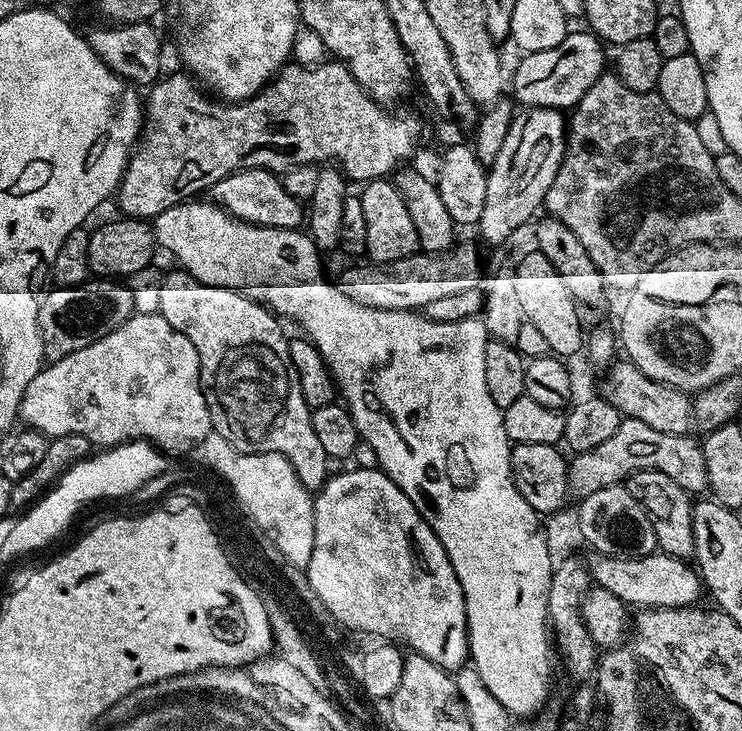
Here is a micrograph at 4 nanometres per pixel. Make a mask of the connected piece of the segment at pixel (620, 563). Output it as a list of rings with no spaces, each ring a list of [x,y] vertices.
[[[655,551],[651,556],[601,556],[595,557],[596,561],[591,561],[590,571],[592,573],[593,585],[602,590],[610,590],[610,594],[629,606],[637,609],[645,608],[687,608],[695,605],[696,600],[702,596],[702,581],[697,569],[688,560],[679,560],[673,556],[667,556],[662,551]]]

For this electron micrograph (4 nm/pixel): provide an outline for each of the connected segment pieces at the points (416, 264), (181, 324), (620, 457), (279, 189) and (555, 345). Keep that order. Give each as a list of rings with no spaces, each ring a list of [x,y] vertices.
[[[460,244],[447,252],[421,252],[412,256],[398,258],[398,262],[373,264],[360,262],[357,268],[348,268],[344,277],[338,280],[343,290],[354,302],[365,304],[368,308],[382,310],[422,310],[438,298],[447,298],[450,294],[459,294],[461,290],[470,290],[481,283],[480,256],[472,244]]]
[[[165,271],[161,278],[158,315],[166,318],[166,322],[178,330],[178,334],[186,334],[194,350],[198,350],[200,389],[204,392],[206,406],[210,410],[212,431],[222,434],[222,438],[226,438],[226,442],[230,442],[237,453],[273,452],[277,458],[284,459],[285,456],[293,468],[291,471],[299,487],[305,493],[319,492],[330,475],[330,457],[326,450],[322,450],[322,445],[314,435],[312,409],[302,394],[294,362],[290,362],[289,337],[284,336],[285,325],[259,299],[251,300],[243,291],[203,284],[188,272],[175,271]]]
[[[631,418],[621,419],[618,430],[614,430],[614,435],[607,442],[594,446],[594,450],[575,453],[568,460],[569,493],[577,501],[582,501],[597,490],[606,490],[606,486],[624,484],[638,470],[658,470],[658,474],[666,474],[666,478],[678,482],[682,490],[690,494],[703,493],[708,486],[706,458],[701,441],[694,437],[692,434],[662,434],[662,430],[646,426],[646,422]]]
[[[243,168],[226,178],[222,178],[210,190],[211,203],[224,209],[234,218],[244,220],[247,224],[256,224],[259,228],[295,228],[299,229],[306,220],[306,208],[286,191],[283,179],[277,173],[268,172],[264,168]]]
[[[532,250],[529,256],[520,260],[520,265],[514,268],[515,292],[519,295],[519,305],[522,306],[522,314],[527,323],[546,337],[546,346],[549,353],[561,358],[569,358],[582,348],[582,328],[580,332],[580,320],[576,317],[578,308],[566,295],[562,286],[562,278],[546,262],[544,255],[539,250]]]

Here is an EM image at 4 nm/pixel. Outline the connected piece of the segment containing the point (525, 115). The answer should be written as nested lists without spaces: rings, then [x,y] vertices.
[[[530,108],[519,111],[512,119],[510,130],[498,150],[498,156],[487,171],[486,201],[482,208],[482,218],[477,226],[481,236],[492,246],[506,241],[512,233],[537,215],[544,198],[558,170],[561,168],[567,144],[567,125],[565,115],[555,108]]]

